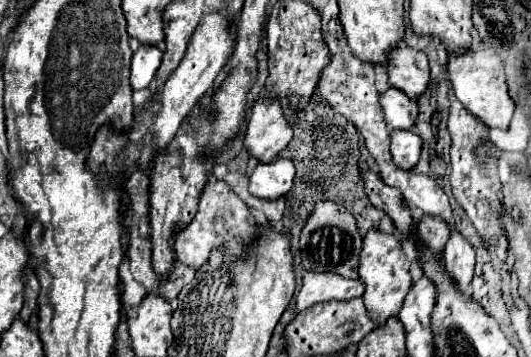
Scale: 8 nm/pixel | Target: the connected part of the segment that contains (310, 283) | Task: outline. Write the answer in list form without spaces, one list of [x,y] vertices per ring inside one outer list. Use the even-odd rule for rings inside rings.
[[[313,273],[303,275],[303,287],[297,295],[297,313],[325,301],[351,301],[363,295],[363,281],[345,279],[337,273]],[[315,275],[315,277],[313,277]],[[319,275],[319,277],[317,277]],[[329,275],[329,277],[327,277]]]

